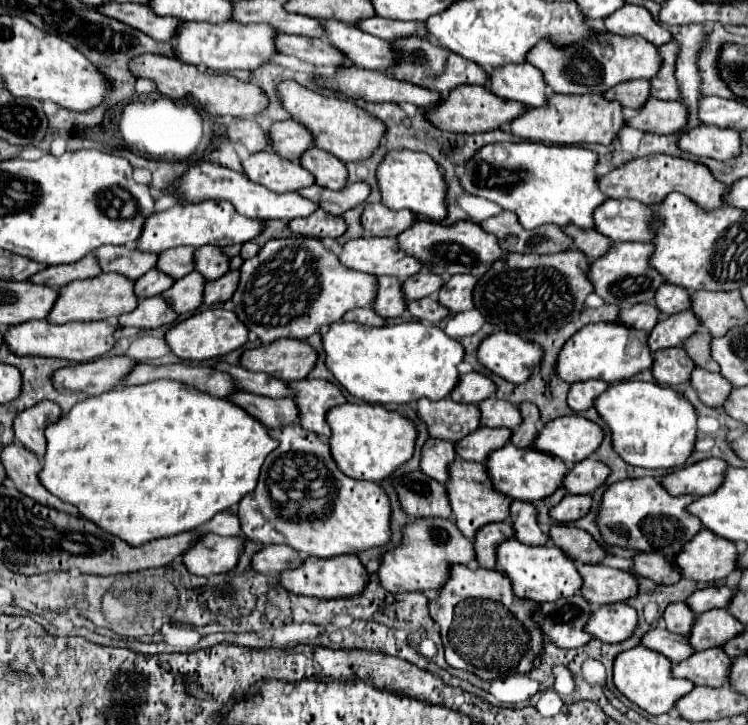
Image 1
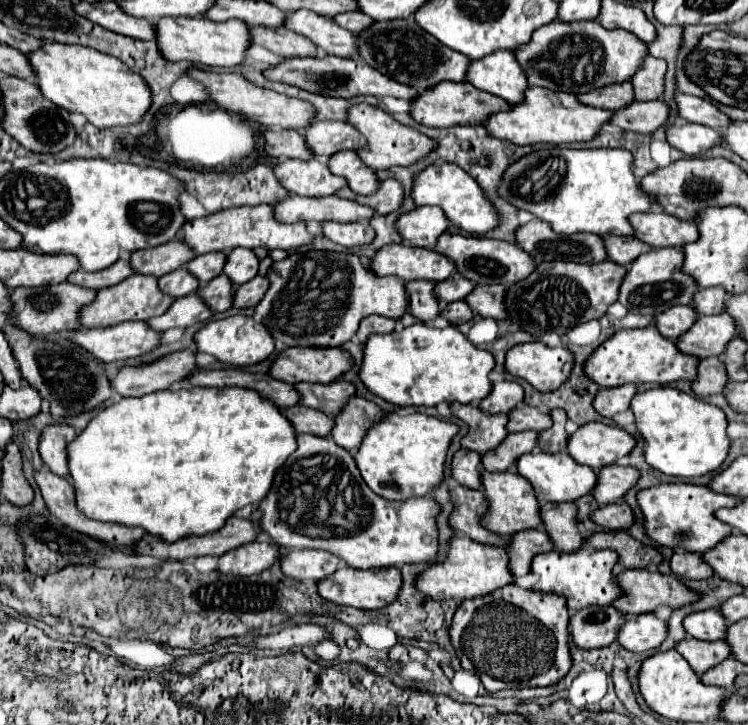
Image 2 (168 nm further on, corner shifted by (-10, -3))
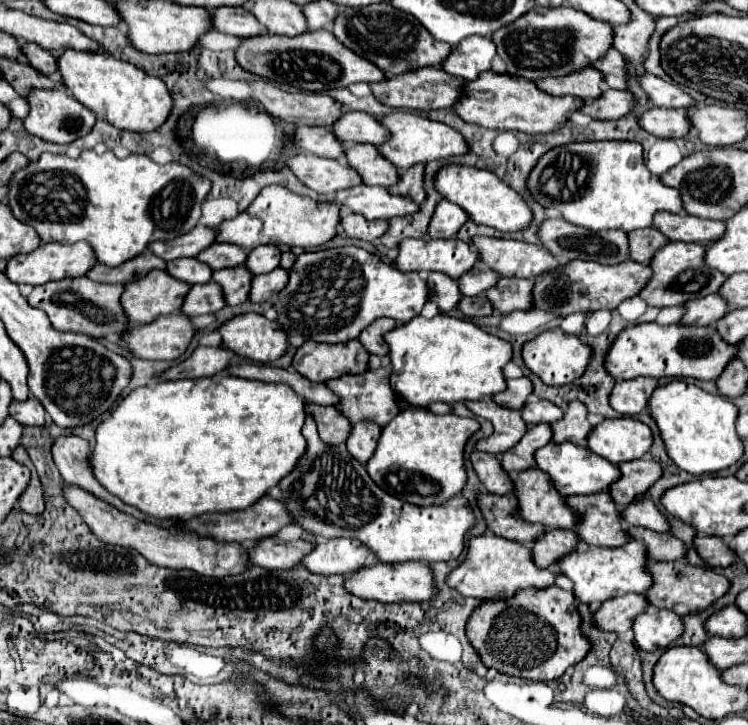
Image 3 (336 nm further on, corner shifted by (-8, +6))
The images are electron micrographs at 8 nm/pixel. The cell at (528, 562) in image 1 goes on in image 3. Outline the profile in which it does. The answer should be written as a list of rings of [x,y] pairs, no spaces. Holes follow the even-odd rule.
[[[628,541],[620,547],[584,547],[576,549],[554,563],[560,575],[568,577],[574,583],[574,595],[578,601],[602,603],[606,599],[626,595],[626,593],[644,593],[652,585],[650,575],[646,573],[646,547],[638,541]]]

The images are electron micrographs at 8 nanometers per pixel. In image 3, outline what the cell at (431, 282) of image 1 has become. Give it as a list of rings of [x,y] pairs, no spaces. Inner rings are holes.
[[[472,269],[472,271],[464,273],[464,277],[458,279],[460,281],[460,293],[462,295],[480,295],[486,289],[490,289],[492,285],[496,285],[498,277],[500,275],[494,273],[494,271],[490,271],[490,269],[486,269],[486,271]]]

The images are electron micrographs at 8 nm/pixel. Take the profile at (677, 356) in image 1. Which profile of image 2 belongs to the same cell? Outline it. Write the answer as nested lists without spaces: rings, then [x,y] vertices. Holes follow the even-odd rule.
[[[720,358],[700,360],[698,378],[692,382],[696,396],[706,398],[712,394],[722,394],[726,384],[728,384],[728,374],[726,374],[726,366]]]

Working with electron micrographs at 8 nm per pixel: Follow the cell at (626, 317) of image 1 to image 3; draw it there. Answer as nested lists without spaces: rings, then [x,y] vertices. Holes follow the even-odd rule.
[[[720,295],[700,297],[696,301],[684,303],[684,315],[680,319],[682,325],[712,325],[728,311],[726,301]]]

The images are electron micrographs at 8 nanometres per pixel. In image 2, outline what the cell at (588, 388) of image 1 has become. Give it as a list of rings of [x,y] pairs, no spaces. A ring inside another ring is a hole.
[[[626,384],[618,388],[606,388],[598,392],[598,398],[594,400],[594,408],[602,416],[614,416],[618,412],[624,412],[630,408],[630,400],[638,392],[636,384]]]

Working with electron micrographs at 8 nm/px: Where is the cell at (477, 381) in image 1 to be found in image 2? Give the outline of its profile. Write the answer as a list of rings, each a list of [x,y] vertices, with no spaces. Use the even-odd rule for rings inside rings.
[[[496,382],[490,396],[480,402],[480,408],[490,414],[508,414],[524,400],[524,388],[518,382]]]

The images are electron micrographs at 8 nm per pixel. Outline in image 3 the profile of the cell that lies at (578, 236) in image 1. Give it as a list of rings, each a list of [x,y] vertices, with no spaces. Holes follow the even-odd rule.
[[[648,227],[628,233],[628,243],[630,243],[630,259],[638,263],[648,263],[652,255],[666,243],[666,237],[658,233],[654,227]]]

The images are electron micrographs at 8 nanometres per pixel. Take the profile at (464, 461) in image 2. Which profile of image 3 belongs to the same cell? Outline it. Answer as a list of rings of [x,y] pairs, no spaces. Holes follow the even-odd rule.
[[[472,451],[470,455],[470,463],[480,479],[480,483],[486,487],[488,493],[496,493],[496,495],[506,495],[512,493],[512,479],[508,477],[506,471],[502,471],[502,467],[498,465],[498,457],[490,455],[490,453],[482,453],[482,451]]]

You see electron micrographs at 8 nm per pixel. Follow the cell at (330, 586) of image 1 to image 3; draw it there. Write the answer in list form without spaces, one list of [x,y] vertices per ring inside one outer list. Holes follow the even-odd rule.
[[[404,561],[404,563],[376,563],[364,569],[354,571],[344,579],[344,589],[360,599],[374,599],[380,603],[404,603],[404,601],[426,601],[434,593],[432,571],[428,565],[420,561]]]

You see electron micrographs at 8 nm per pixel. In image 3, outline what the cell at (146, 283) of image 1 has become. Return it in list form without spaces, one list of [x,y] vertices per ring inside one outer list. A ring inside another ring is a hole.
[[[174,259],[166,263],[166,273],[176,277],[178,281],[184,281],[188,285],[196,283],[208,283],[212,279],[212,269],[198,259]]]

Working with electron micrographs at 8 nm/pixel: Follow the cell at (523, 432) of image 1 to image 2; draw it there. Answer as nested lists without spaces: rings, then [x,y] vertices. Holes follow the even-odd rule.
[[[552,410],[550,416],[552,416],[554,424],[552,424],[552,428],[540,432],[538,448],[542,452],[550,452],[550,454],[566,452],[568,450],[568,438],[570,438],[570,434],[564,430],[564,424],[566,424],[568,416],[566,416],[564,410]]]

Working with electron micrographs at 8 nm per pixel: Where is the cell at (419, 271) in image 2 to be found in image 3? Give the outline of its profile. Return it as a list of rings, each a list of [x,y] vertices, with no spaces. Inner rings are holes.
[[[404,239],[398,245],[396,267],[400,271],[440,271],[452,279],[470,271],[478,253],[460,239]]]

